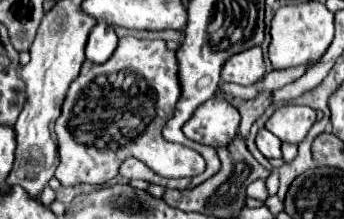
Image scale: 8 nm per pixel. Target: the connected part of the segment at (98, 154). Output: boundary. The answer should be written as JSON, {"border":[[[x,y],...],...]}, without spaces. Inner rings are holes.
{"border":[[[122,37],[118,43],[118,49],[106,63],[98,65],[98,63],[84,61],[80,75],[72,81],[68,89],[68,97],[64,99],[64,105],[62,105],[62,117],[56,123],[58,153],[60,153],[56,179],[66,187],[78,185],[78,183],[104,185],[106,181],[118,175],[120,163],[128,157],[142,161],[154,173],[168,179],[200,175],[206,169],[202,155],[184,145],[168,143],[162,137],[162,127],[174,115],[180,95],[182,95],[182,89],[178,81],[178,59],[176,59],[176,53],[170,51],[162,39],[150,41],[150,39]]]}

